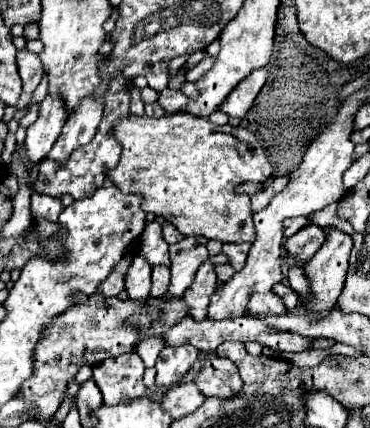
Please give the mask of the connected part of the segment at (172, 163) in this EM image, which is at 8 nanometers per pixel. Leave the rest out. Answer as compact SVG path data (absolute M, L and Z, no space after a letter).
M175 113L159 119L129 115L115 125L115 137L121 143L123 153L119 165L107 171L107 177L123 193L141 193L141 207L145 213L153 213L175 223L183 235L201 235L223 243L253 243L257 239L251 219L251 197L235 193L235 187L243 183L267 183L273 177L273 165L257 137L247 127L233 127L229 123L213 125L209 119L201 119L191 113Z

